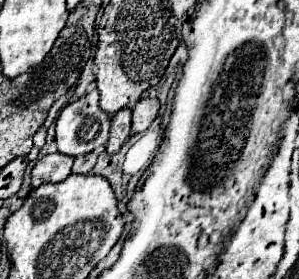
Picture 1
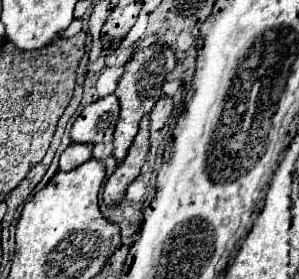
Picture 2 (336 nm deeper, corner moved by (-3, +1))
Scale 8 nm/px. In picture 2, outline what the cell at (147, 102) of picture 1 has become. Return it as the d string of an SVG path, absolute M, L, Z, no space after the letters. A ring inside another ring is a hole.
M166 96L158 98L158 102L154 104L154 108L150 112L150 132L160 130L166 124L166 120L170 118L170 112L172 112L172 100Z

